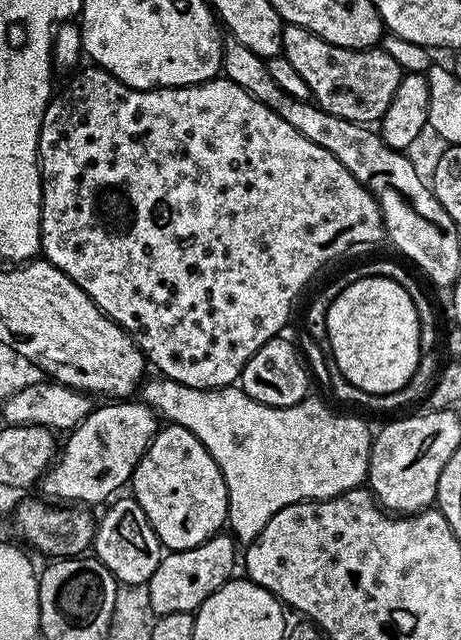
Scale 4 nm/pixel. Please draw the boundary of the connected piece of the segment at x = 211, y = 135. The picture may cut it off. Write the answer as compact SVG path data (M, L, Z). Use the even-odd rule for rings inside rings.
M79 69L73 75L75 78L59 94L57 91L51 97L49 104L46 105L44 120L38 133L38 165L42 172L41 253L44 255L45 261L51 262L57 270L67 274L117 326L121 326L133 338L134 343L141 350L143 358L153 369L154 366L158 369L155 371L161 377L171 378L188 388L200 388L201 390L221 390L224 386L235 385L241 379L244 364L248 364L251 356L268 340L279 337L285 331L282 329L285 328L286 321L290 318L290 309L293 308L298 293L313 280L314 273L325 262L340 257L350 245L358 246L361 242L383 241L381 208L378 207L377 200L373 195L357 182L351 172L348 172L348 168L344 168L344 164L340 160L336 160L336 156L332 156L332 152L324 152L324 148L320 148L320 144L312 144L312 140L308 140L308 136L300 136L300 132L296 132L296 128L292 128L292 124L288 124L288 120L280 120L280 116L276 112L272 112L272 108L268 108L263 102L256 100L248 92L244 92L244 88L240 88L240 84L232 84L232 80L228 80L225 76L211 78L209 82L200 82L197 86L171 86L157 90L137 90L116 80L116 76L112 76L107 70L89 69Z

